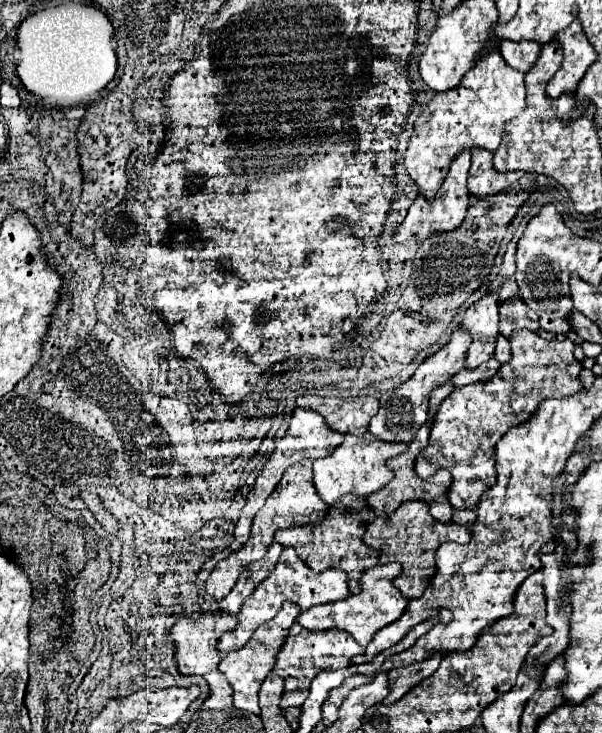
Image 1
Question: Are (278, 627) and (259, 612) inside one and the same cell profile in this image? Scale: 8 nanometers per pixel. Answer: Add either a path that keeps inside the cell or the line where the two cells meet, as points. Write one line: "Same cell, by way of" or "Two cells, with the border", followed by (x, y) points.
Two cells, with the border (222, 653), (241, 649), (252, 638), (252, 635), (260, 625), (272, 620), (280, 612), (282, 605), (286, 601), (299, 605), (301, 610)

